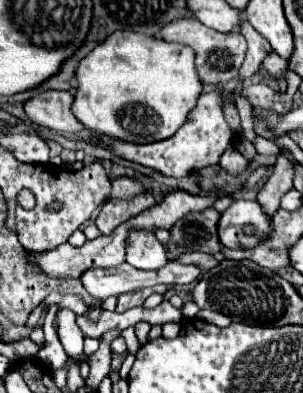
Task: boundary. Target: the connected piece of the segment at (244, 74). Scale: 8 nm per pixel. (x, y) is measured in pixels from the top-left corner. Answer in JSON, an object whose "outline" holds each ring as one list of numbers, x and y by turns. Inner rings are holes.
{"outline":[[242,18,242,22,240,22,240,34,246,38,248,50,246,50,246,58,244,58,238,74,240,74,240,78,248,78,248,76,252,76,254,72,260,70,260,64,262,64,264,56,266,56,272,48,270,48,270,42,266,42,266,38,260,36,260,34,250,26,250,22,244,20,244,18]]}

